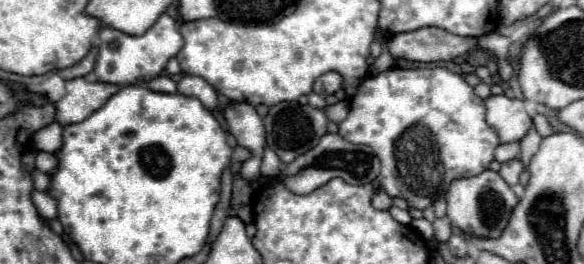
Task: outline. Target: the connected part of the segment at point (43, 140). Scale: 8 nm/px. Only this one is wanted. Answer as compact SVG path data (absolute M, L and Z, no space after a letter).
M51 123L49 127L41 129L37 135L33 135L33 147L39 151L55 153L61 149L63 143L63 127L59 123Z

